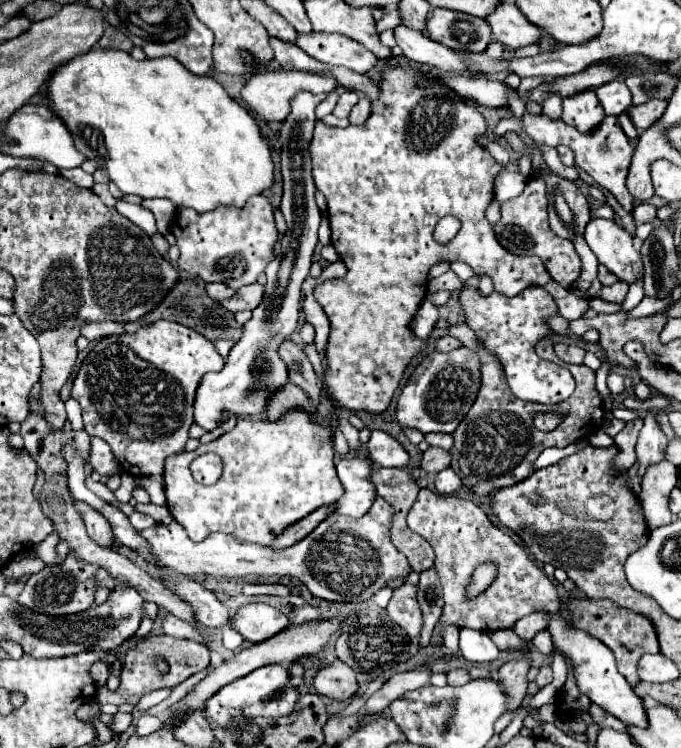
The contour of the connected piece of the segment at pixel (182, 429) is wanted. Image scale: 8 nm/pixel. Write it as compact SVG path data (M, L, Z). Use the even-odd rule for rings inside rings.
M157 320L153 324L147 324L147 326L141 326L135 334L121 334L121 336L105 336L101 338L95 348L87 354L87 358L83 360L79 372L77 372L77 378L73 380L73 388L71 388L71 398L75 398L79 404L81 404L81 410L83 410L83 422L85 422L85 432L91 434L91 436L101 436L103 440L109 442L111 446L111 452L113 456L117 458L117 462L121 464L121 468L127 472L127 474L133 474L133 476L159 476L163 474L163 466L165 466L165 460L167 456L173 456L173 454L179 454L185 450L185 442L189 440L189 426L193 424L193 398L195 398L195 390L197 390L197 382L201 380L203 374L207 372L217 372L221 370L225 364L225 360L217 354L215 346L201 334L197 334L195 330L187 330L185 326L177 324L177 322L169 322L169 320Z

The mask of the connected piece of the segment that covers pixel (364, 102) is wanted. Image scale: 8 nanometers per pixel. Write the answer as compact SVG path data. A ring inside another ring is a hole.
M361 98L355 106L353 106L353 110L351 110L351 114L349 114L349 124L353 124L353 126L359 126L359 124L363 124L367 118L369 118L369 114L371 114L371 100L369 98Z

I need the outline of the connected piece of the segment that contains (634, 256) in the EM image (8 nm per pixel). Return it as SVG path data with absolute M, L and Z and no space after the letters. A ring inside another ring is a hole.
M591 218L585 228L585 242L597 260L623 282L633 282L643 276L641 254L633 248L633 236L615 220Z

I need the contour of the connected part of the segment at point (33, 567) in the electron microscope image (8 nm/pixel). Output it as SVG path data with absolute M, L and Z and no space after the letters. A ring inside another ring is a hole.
M26 558L20 561L11 559L2 568L2 572L9 579L19 580L23 575L39 572L45 566L46 564L38 558L33 559L33 561L26 561Z

